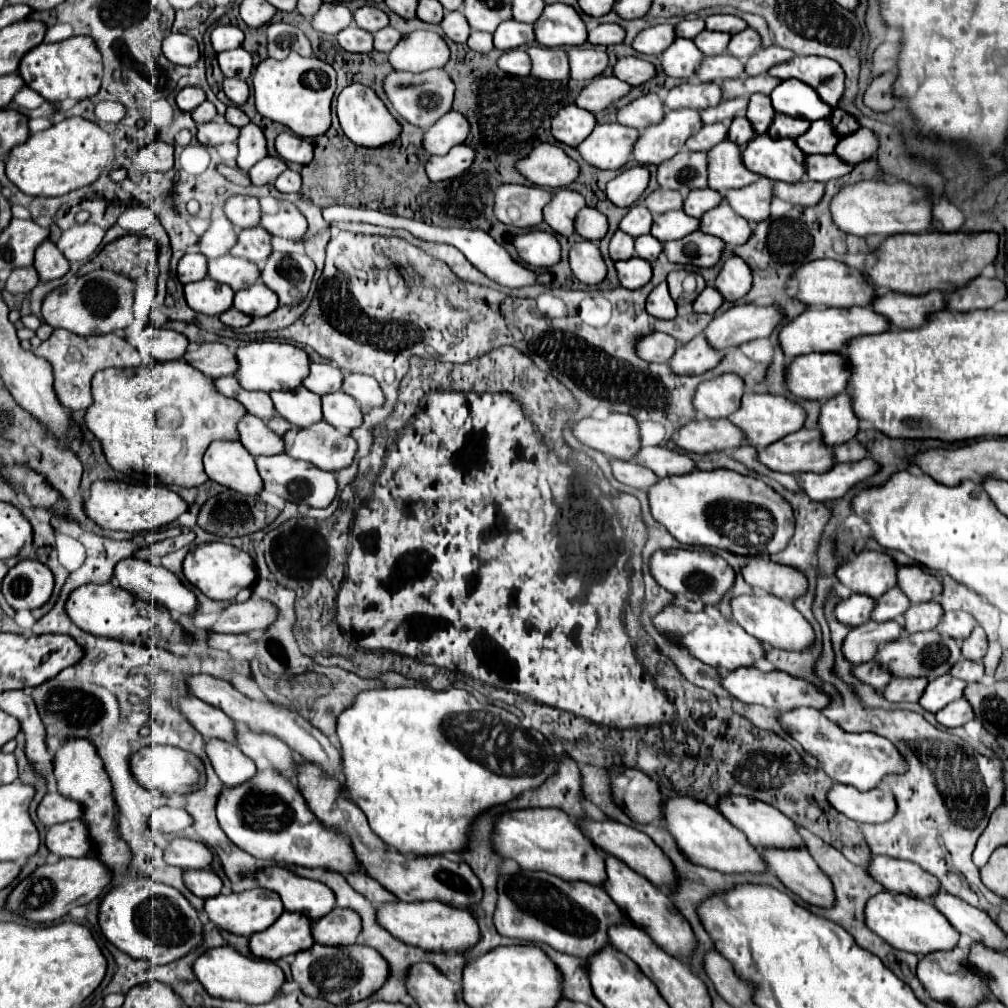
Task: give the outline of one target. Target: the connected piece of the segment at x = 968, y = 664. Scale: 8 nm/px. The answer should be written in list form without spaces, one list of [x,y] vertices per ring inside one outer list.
[[[961,659],[959,663],[955,663],[951,667],[951,675],[957,677],[957,679],[963,679],[967,683],[969,681],[981,681],[981,677],[983,677],[983,663]]]

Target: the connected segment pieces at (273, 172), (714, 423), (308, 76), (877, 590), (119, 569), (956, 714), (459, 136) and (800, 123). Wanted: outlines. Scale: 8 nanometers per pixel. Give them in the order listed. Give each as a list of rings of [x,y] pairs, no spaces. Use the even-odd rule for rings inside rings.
[[[265,157],[249,169],[249,177],[251,177],[253,185],[265,185],[265,183],[273,183],[277,179],[277,175],[281,175],[281,171],[285,171],[285,169],[287,169],[287,165],[283,159]]]
[[[699,417],[689,421],[677,431],[677,447],[691,453],[711,453],[711,451],[733,451],[745,445],[741,431],[733,427],[727,419]]]
[[[289,53],[287,59],[265,59],[253,73],[253,95],[259,115],[289,127],[299,137],[317,137],[331,125],[331,99],[335,93],[335,69],[317,59]]]
[[[861,551],[843,563],[835,571],[835,577],[853,593],[877,599],[895,587],[895,571],[897,565],[889,555],[877,551]]]
[[[127,557],[127,559],[121,559],[117,565],[115,565],[115,571],[113,571],[113,577],[119,581],[119,585],[141,597],[141,599],[147,599],[163,609],[169,609],[169,611],[177,611],[181,615],[191,615],[197,607],[197,599],[195,599],[195,593],[191,589],[187,589],[171,571],[167,571],[165,567],[157,567],[157,565],[151,565],[149,561],[145,559],[137,559],[137,557]]]
[[[957,699],[935,713],[935,717],[943,727],[961,727],[963,723],[973,719],[973,709],[969,707],[969,703],[965,703],[965,699]]]
[[[457,111],[445,113],[439,121],[435,121],[423,135],[423,149],[431,155],[447,155],[447,151],[465,141],[469,133],[469,123]]]
[[[775,113],[773,123],[769,127],[769,135],[773,139],[781,139],[781,137],[789,137],[789,139],[797,139],[797,135],[803,135],[809,129],[811,123],[805,123],[805,119],[793,119],[789,115],[781,115]]]

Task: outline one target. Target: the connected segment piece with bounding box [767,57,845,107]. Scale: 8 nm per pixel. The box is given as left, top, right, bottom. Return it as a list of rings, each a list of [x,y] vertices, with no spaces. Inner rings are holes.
[[[793,57],[771,67],[767,73],[777,79],[799,79],[807,83],[831,107],[837,107],[837,101],[845,89],[843,69],[837,65],[837,61],[827,57]]]

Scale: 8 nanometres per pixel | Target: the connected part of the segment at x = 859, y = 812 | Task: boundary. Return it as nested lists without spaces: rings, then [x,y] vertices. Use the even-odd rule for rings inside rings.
[[[833,783],[827,791],[827,801],[833,803],[839,813],[857,823],[885,823],[895,811],[893,793],[881,787],[859,791],[853,785]]]

